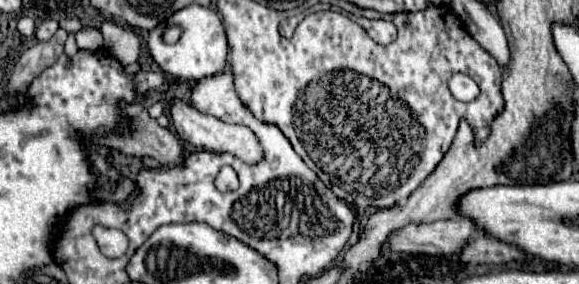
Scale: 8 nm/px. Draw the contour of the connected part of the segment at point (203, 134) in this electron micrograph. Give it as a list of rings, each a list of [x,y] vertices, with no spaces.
[[[170,99],[168,101],[168,113],[170,113],[170,119],[172,119],[172,125],[178,133],[178,137],[186,143],[192,143],[194,147],[200,147],[200,149],[206,149],[206,151],[214,151],[214,153],[232,153],[236,155],[238,159],[246,161],[246,163],[258,163],[258,159],[262,159],[262,147],[256,139],[256,135],[244,127],[244,125],[228,125],[228,123],[222,123],[220,119],[214,119],[212,115],[204,115],[200,113],[194,105],[182,101],[182,99]]]

